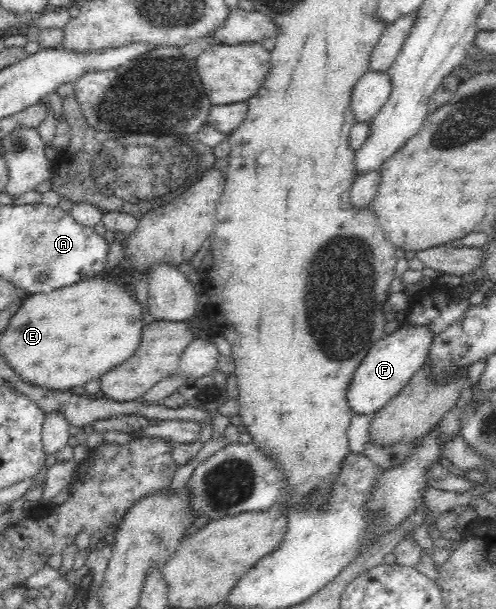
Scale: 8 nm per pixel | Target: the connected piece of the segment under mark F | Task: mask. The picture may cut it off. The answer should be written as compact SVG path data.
M403 323L396 331L378 339L354 371L346 389L346 398L354 415L372 415L398 395L412 376L424 366L434 337L428 326Z

